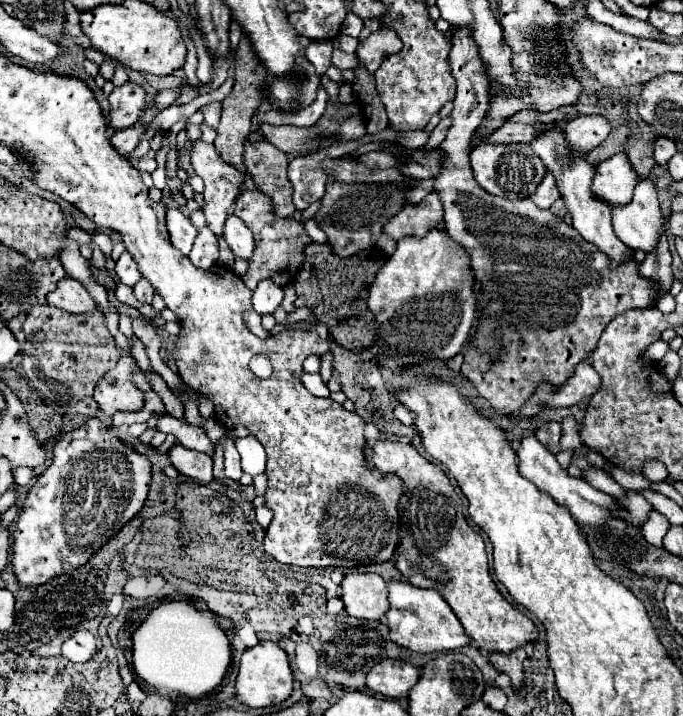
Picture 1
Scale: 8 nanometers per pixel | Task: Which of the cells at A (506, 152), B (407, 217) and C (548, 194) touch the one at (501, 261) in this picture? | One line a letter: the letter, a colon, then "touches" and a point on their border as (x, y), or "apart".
A: touches (483, 188)
B: touches (441, 203)
C: touches (537, 205)

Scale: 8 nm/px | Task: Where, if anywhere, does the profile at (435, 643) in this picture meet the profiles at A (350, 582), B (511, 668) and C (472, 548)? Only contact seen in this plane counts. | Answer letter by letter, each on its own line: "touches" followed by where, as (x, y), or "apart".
A: touches (388, 600)
B: apart
C: touches (445, 601)

